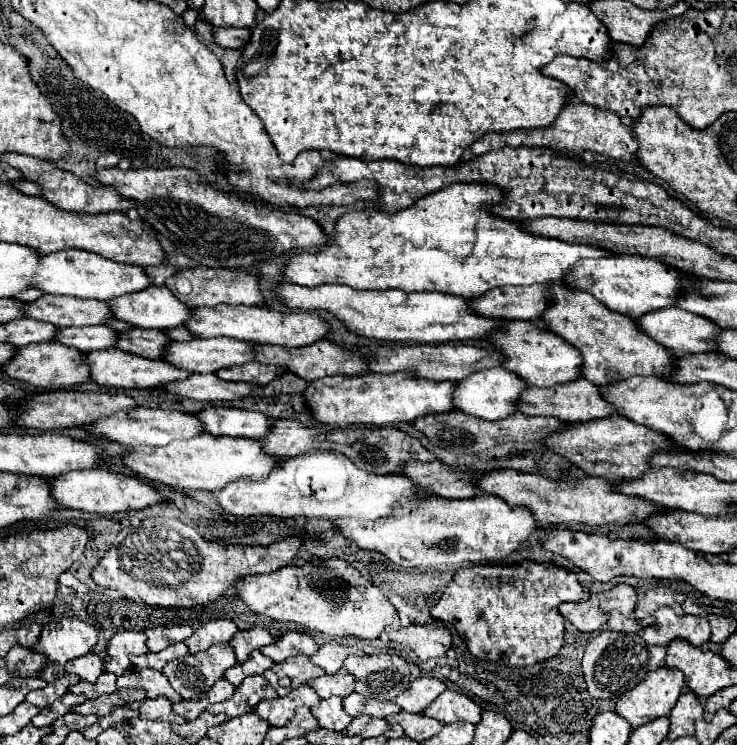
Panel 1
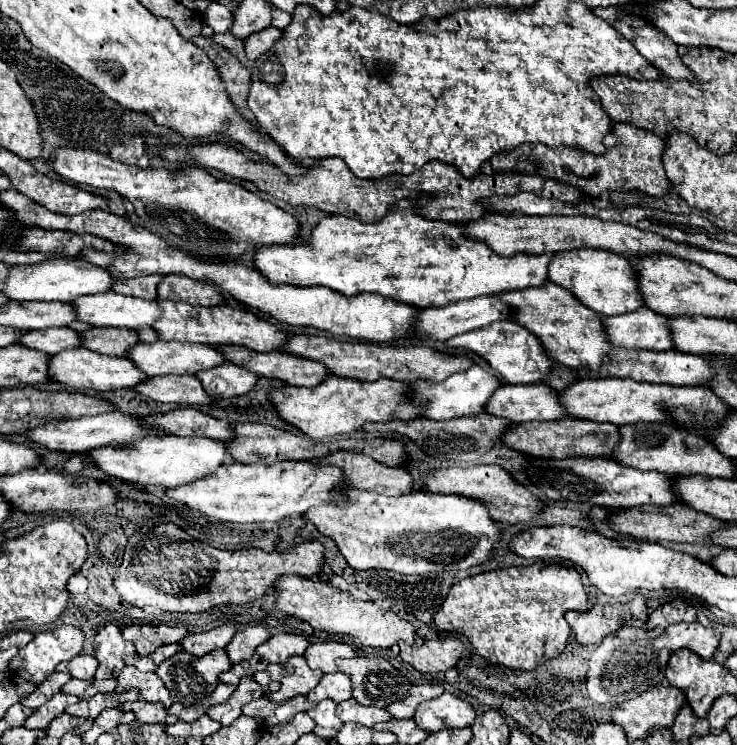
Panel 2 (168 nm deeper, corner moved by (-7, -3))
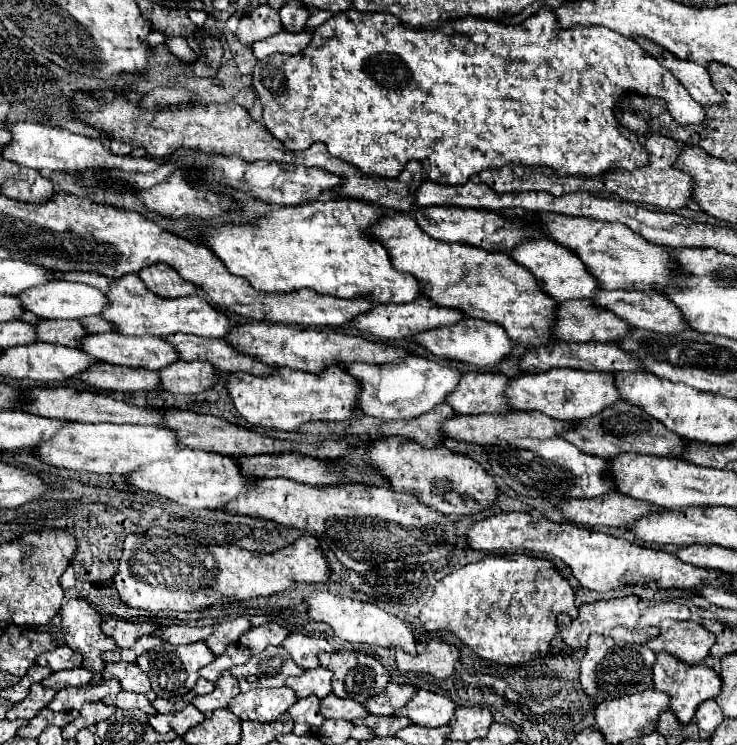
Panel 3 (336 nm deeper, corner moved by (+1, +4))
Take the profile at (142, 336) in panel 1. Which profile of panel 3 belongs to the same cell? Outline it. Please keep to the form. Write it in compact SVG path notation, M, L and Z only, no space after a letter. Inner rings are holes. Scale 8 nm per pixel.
M42 319L34 323L38 341L58 343L66 347L76 347L78 339L88 331L78 321L58 321L58 319Z

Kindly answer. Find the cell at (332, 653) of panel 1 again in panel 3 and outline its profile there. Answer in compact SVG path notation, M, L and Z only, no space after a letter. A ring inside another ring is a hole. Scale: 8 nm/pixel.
M290 633L282 641L282 647L290 653L294 663L298 663L304 669L316 669L320 665L318 655L322 651L328 651L328 653L334 651L324 637L308 637L302 633Z

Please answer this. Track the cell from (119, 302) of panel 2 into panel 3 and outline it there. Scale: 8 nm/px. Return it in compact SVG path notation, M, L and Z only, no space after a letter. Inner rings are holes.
M54 281L22 291L18 299L24 311L42 319L82 319L100 315L108 301L100 289L68 281Z

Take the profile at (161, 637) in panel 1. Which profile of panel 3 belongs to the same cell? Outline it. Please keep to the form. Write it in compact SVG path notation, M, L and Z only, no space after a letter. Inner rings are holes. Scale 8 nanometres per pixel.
M104 617L102 633L112 637L118 647L132 647L138 637L150 635L158 625L146 621L128 621L118 617Z

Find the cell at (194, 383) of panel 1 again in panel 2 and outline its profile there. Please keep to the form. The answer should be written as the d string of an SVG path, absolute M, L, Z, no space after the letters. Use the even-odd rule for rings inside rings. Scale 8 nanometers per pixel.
M156 376L148 382L138 384L134 390L140 394L158 400L158 402L174 402L174 404L212 404L216 398L210 398L198 382L196 376Z

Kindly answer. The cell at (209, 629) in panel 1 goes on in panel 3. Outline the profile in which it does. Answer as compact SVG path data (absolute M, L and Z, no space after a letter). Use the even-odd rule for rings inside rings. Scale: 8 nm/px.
M168 625L156 629L156 635L168 643L174 645L188 645L196 641L204 641L212 633L212 627L180 627L180 625Z

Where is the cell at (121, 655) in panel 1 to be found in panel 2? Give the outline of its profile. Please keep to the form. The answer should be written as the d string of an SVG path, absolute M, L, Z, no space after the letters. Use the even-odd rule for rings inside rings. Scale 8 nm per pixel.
M108 624L96 636L96 660L100 662L96 670L96 680L118 678L118 672L124 668L124 656L136 656L134 642L122 638L122 628L118 624Z

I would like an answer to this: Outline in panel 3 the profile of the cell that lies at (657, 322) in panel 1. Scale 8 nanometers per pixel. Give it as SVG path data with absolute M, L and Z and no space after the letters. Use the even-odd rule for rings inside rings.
M588 299L566 301L558 307L558 319L554 321L558 341L614 341L622 339L630 325L618 319L614 313L594 307Z

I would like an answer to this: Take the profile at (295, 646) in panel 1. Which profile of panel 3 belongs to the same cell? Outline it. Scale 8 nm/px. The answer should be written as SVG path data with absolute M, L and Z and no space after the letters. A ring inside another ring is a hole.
M264 623L258 627L250 627L250 631L246 631L246 635L242 635L240 643L244 647L248 647L252 653L260 653L268 645L280 645L286 639L286 635L288 635L288 631L284 627L280 627L278 623Z

